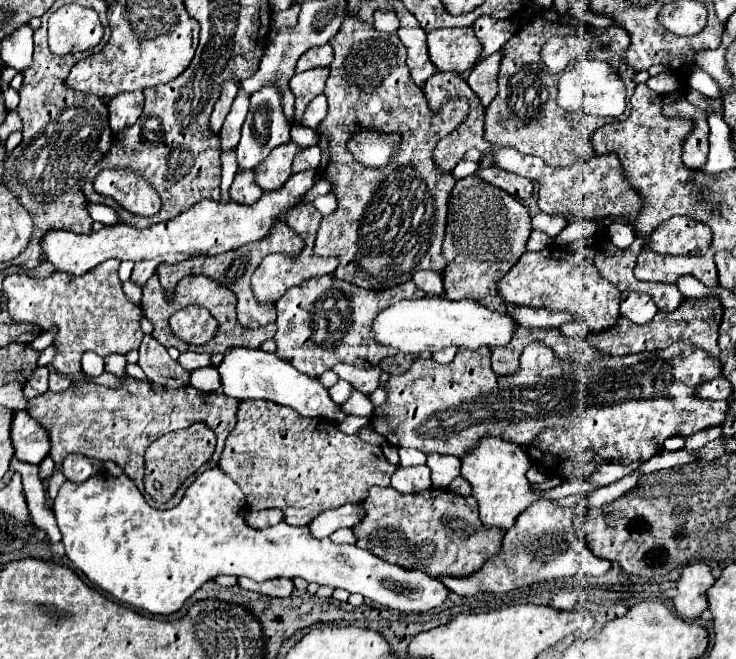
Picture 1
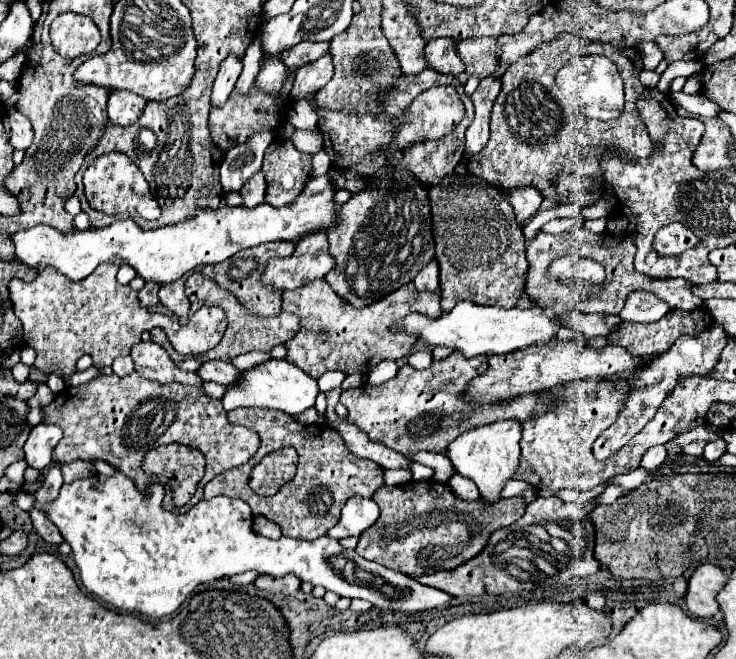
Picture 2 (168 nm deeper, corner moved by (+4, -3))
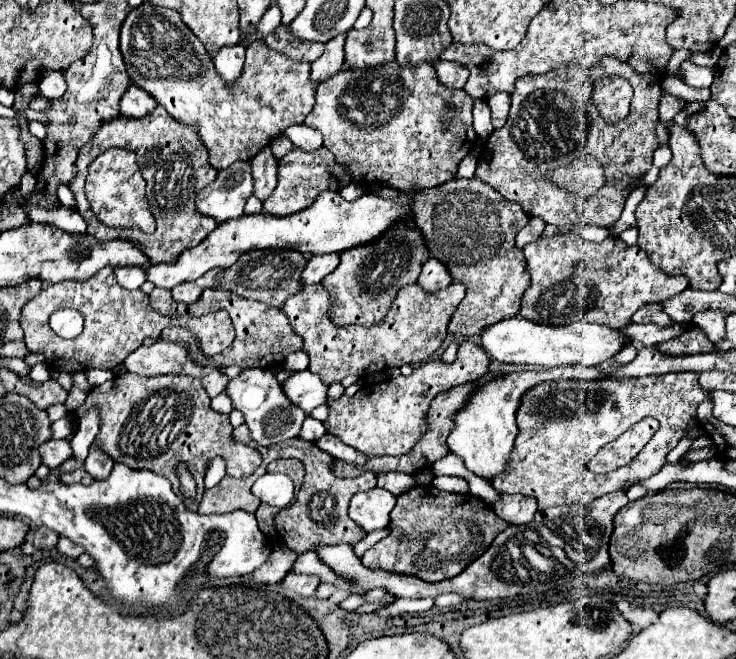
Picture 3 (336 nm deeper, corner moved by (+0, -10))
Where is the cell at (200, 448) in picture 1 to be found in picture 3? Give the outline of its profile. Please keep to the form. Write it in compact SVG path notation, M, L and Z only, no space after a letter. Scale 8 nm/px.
M185 464L179 466L179 478L181 478L181 492L189 498L195 498L195 480L193 476L187 472Z

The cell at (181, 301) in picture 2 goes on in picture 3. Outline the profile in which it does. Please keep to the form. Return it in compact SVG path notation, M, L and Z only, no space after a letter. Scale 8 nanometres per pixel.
M285 248L283 250L265 250L265 252L251 250L251 252L245 252L231 268L213 268L211 272L203 274L201 278L197 278L193 282L177 284L177 288L173 288L173 298L177 302L191 304L201 296L201 292L205 288L223 288L223 290L231 290L243 298L281 308L291 294L297 294L303 288L301 272L303 272L305 264L307 264L307 258L297 250L285 250Z

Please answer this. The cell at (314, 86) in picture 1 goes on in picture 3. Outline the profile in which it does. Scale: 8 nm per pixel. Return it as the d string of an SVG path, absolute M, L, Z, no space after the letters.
M347 34L335 36L333 40L329 40L325 44L325 52L311 64L311 80L325 82L327 78L331 78L339 70L343 70L343 44L345 44L345 36Z

